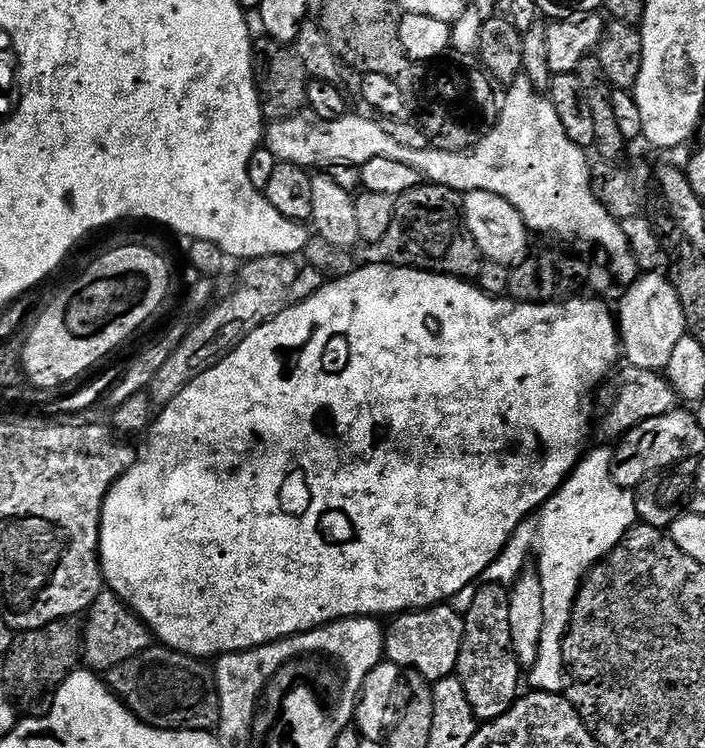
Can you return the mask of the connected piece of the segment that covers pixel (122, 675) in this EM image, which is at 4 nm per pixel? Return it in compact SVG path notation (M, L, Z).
M163 646L149 647L146 652L139 652L134 658L122 662L118 666L107 669L106 683L117 698L129 708L132 713L151 728L164 728L168 732L212 732L220 727L220 698L216 685L216 674L208 668L203 659L187 656L185 652L173 652Z

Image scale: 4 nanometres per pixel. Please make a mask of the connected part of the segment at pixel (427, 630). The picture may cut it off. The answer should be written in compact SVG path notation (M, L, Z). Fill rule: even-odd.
M445 602L435 604L433 608L417 608L411 612L399 613L387 625L384 634L387 663L397 664L402 670L413 668L417 677L429 682L453 675L458 666L458 654L462 650L464 617L459 611L456 613L452 606Z

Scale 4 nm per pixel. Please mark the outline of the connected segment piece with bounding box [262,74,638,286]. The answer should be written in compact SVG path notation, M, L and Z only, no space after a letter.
M521 74L512 81L504 97L504 109L499 120L491 125L492 128L484 137L475 141L474 147L465 152L447 152L429 146L426 150L410 150L410 146L402 146L382 130L375 119L367 120L364 116L349 114L337 120L318 118L318 114L301 110L295 116L287 116L281 120L273 120L267 125L262 141L263 147L274 154L281 164L297 164L309 170L328 170L333 164L362 165L370 162L370 158L394 158L396 162L406 162L420 172L421 177L429 184L441 184L444 188L453 188L455 192L467 194L472 191L489 191L500 195L516 207L522 214L525 224L533 233L553 232L556 236L568 240L573 236L584 244L597 244L608 255L606 261L615 283L629 286L638 277L636 256L626 242L624 225L608 213L606 206L592 189L592 171L588 164L589 153L579 148L562 130L562 118L558 118L558 110L554 110L551 100L537 85L528 81Z

